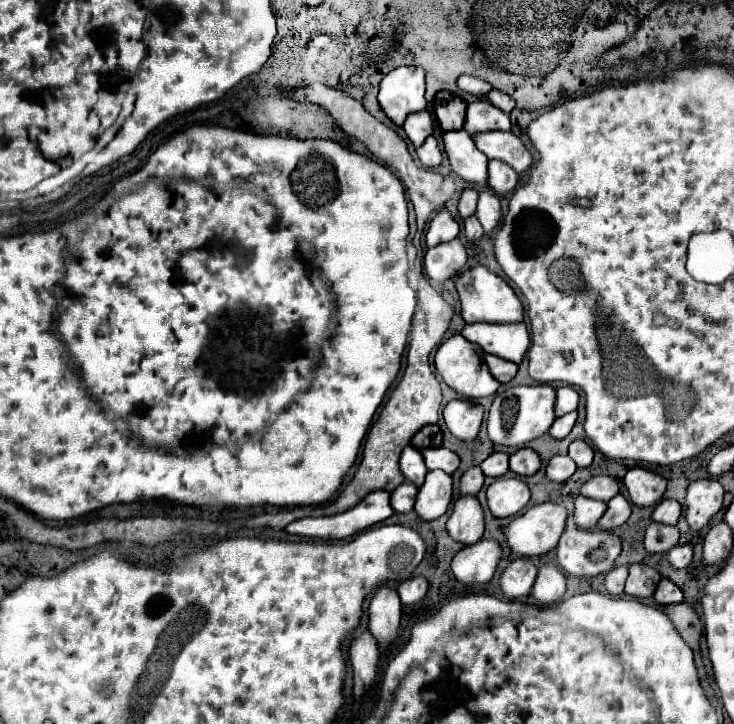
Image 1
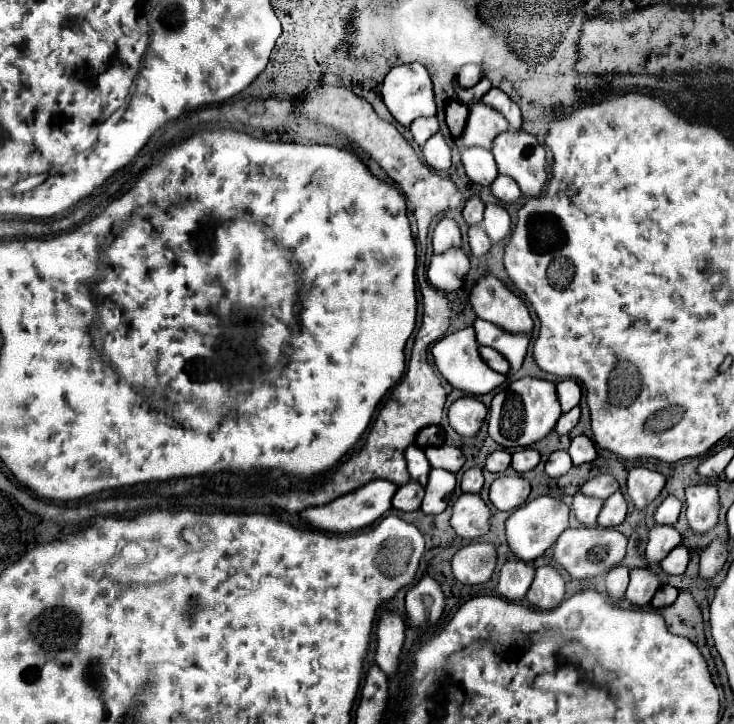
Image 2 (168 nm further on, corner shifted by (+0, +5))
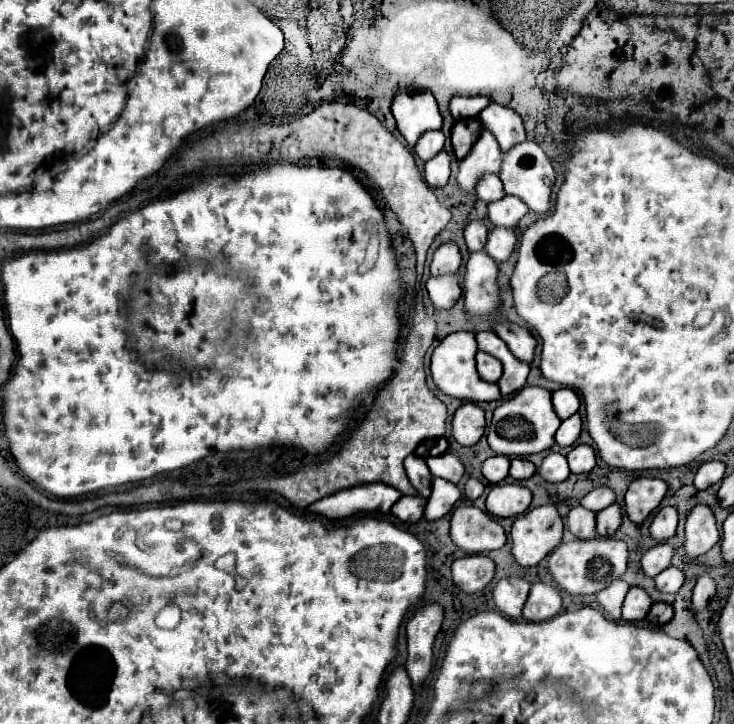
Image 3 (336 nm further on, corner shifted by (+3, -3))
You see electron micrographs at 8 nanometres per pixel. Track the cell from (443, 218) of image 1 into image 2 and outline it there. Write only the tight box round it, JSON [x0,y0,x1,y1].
[433,217,461,253]

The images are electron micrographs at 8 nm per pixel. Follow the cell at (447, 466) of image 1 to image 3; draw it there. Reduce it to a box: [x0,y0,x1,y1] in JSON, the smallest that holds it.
[426,453,464,483]

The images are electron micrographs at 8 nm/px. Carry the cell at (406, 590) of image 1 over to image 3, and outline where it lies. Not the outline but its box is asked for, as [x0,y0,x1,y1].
[406,603,444,689]

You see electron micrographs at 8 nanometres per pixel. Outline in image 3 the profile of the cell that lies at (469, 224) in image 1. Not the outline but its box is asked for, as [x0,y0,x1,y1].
[464,251,500,315]

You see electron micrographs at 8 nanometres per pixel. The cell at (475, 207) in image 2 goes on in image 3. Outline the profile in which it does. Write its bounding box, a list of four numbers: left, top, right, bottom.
[464,221,488,253]

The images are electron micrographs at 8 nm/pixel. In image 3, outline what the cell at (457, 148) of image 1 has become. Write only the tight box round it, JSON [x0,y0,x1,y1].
[476,175,504,203]

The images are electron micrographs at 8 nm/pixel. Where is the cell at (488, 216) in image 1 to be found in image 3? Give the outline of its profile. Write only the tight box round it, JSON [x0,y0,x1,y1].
[486,227,516,263]

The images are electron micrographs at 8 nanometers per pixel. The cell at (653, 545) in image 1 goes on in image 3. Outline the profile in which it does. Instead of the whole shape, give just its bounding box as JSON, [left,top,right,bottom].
[642,543,672,577]

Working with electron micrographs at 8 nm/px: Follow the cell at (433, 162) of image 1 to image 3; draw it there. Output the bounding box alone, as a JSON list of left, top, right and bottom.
[424,151,450,189]

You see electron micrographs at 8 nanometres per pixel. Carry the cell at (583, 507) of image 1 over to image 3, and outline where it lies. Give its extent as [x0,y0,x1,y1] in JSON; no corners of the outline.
[568,505,596,539]

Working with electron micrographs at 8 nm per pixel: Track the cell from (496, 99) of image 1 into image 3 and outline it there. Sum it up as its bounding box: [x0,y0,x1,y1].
[480,103,526,153]

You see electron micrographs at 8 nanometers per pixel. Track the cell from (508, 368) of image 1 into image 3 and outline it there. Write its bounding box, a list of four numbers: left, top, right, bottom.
[476,351,502,383]

